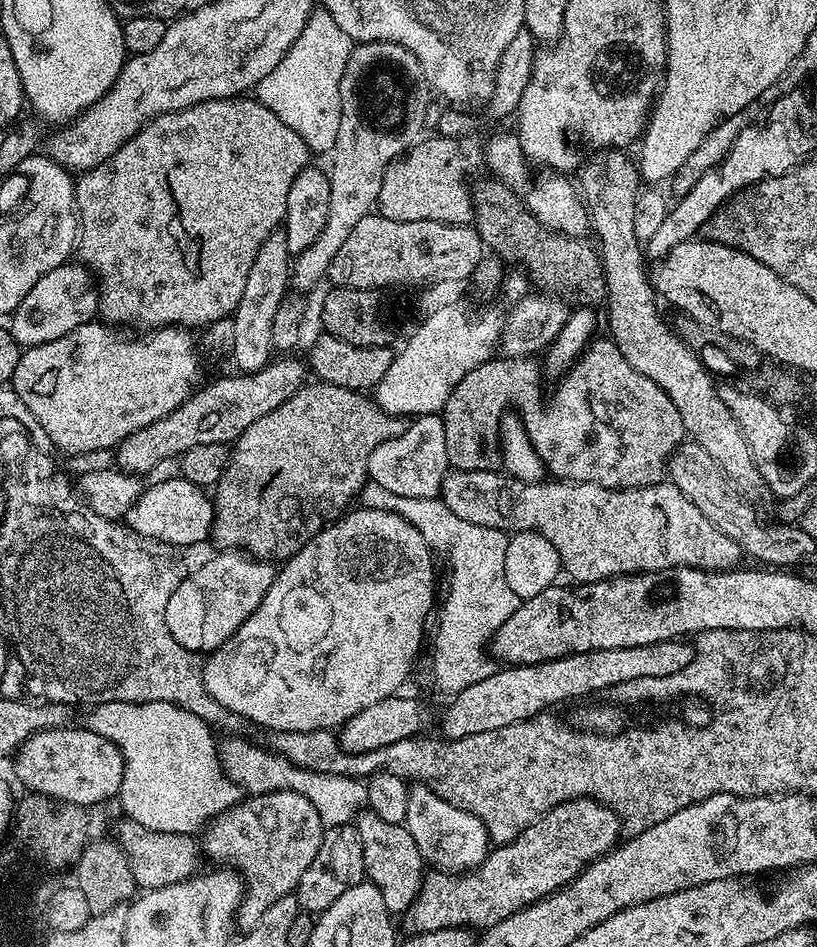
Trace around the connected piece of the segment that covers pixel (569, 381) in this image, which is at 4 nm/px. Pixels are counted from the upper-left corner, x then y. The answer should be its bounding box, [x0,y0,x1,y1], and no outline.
[442,338,681,489]

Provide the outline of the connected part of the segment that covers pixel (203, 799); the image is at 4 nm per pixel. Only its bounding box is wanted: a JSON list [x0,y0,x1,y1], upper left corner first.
[82,702,240,835]

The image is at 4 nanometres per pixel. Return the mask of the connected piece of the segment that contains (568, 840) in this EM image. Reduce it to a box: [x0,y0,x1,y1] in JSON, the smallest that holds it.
[468,797,622,915]

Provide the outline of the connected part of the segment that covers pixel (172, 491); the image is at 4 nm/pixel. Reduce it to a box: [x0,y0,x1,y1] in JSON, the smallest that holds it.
[126,478,214,548]

